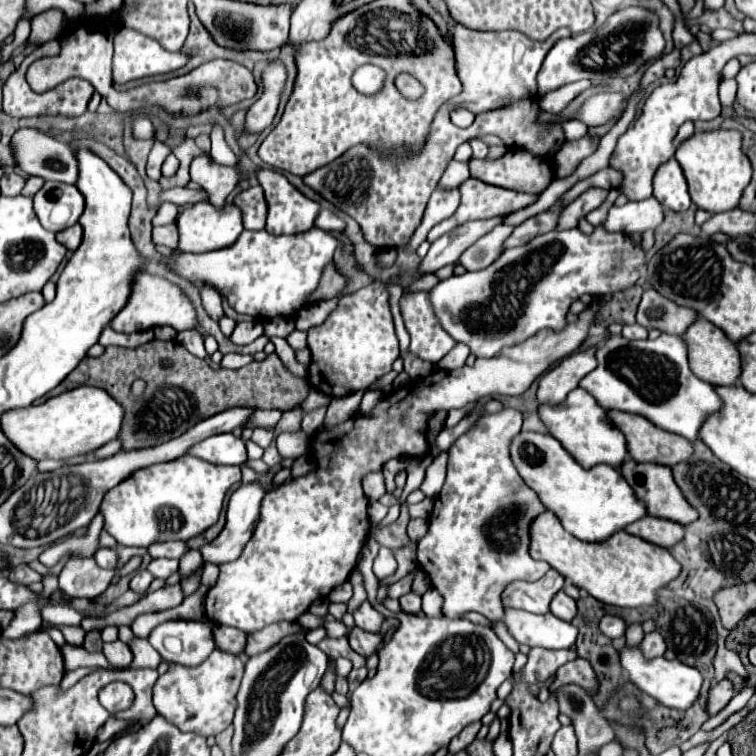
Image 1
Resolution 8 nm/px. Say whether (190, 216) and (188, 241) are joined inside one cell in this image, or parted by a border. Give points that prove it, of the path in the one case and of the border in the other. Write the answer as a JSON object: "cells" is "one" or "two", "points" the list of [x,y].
{"cells":"one","points":[[189,229]]}

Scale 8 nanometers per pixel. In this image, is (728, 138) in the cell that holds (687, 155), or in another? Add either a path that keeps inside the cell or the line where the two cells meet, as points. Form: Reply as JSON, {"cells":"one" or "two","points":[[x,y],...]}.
{"cells":"one","points":[[707,149]]}

